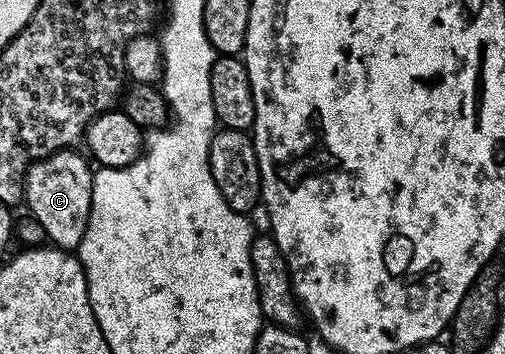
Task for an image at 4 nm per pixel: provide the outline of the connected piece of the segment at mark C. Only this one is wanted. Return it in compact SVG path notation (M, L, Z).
M64 150L44 160L36 160L25 177L25 205L31 211L28 213L43 228L44 237L54 247L64 250L78 249L81 238L85 238L93 198L92 165L86 155L78 156L77 153Z

